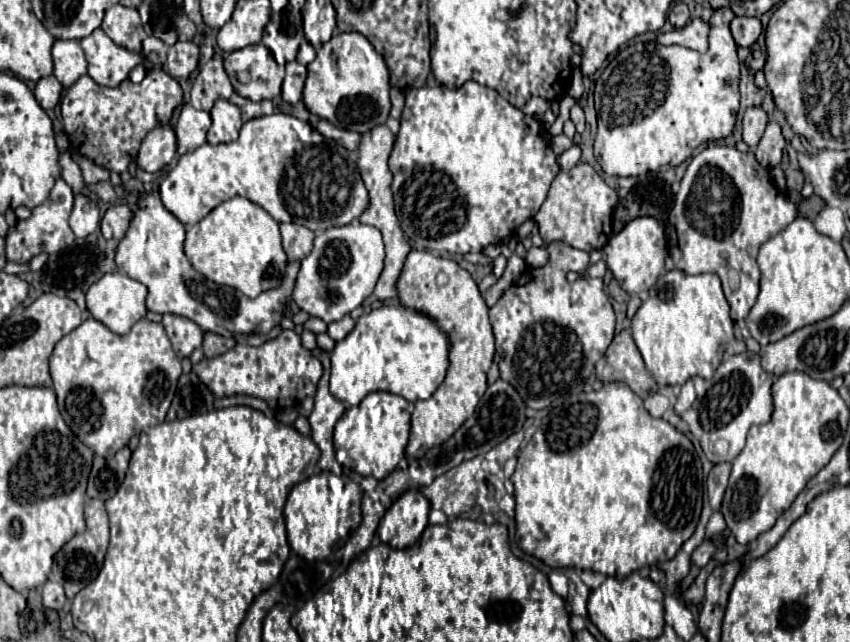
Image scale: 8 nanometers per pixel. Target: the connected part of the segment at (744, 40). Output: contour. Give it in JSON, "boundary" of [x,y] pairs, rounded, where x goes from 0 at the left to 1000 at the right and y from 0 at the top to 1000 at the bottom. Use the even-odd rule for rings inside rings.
{"boundary":[[[864,26],[859,36],[861,56],[868,72],[882,75],[896,51],[896,37],[889,26]]]}

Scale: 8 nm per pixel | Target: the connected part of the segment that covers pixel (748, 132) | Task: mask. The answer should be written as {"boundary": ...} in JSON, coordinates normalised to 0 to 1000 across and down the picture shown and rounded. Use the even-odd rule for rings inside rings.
{"boundary":[[[895,167],[879,170],[879,176],[874,182],[874,220],[881,229],[888,229],[893,223],[893,217],[898,213],[900,195],[902,195],[902,179]]]}

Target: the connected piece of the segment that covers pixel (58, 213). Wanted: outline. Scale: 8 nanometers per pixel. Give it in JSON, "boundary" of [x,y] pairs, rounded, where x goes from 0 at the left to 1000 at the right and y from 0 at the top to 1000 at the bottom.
{"boundary":[[[69,279],[65,285],[65,291],[60,294],[58,310],[51,319],[41,322],[32,344],[22,344],[18,354],[13,354],[11,366],[6,369],[8,403],[18,407],[18,410],[32,410],[34,407],[32,400],[39,400],[39,397],[46,397],[46,394],[65,394],[65,391],[84,382],[86,372],[88,372],[88,366],[81,354],[84,326],[86,326],[86,298],[74,279]]]}

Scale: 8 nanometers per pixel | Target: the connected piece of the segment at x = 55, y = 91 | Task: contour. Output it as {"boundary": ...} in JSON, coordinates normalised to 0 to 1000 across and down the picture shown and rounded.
{"boundary":[[[55,117],[55,120],[44,126],[44,132],[41,132],[41,154],[46,157],[46,164],[51,170],[65,170],[65,164],[72,154],[72,142],[74,142],[74,136],[67,126],[67,120]]]}

